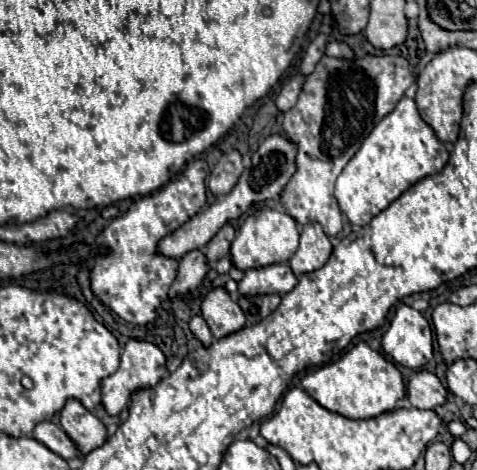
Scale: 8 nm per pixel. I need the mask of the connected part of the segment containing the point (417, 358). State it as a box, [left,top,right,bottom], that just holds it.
[381,304,433,368]

